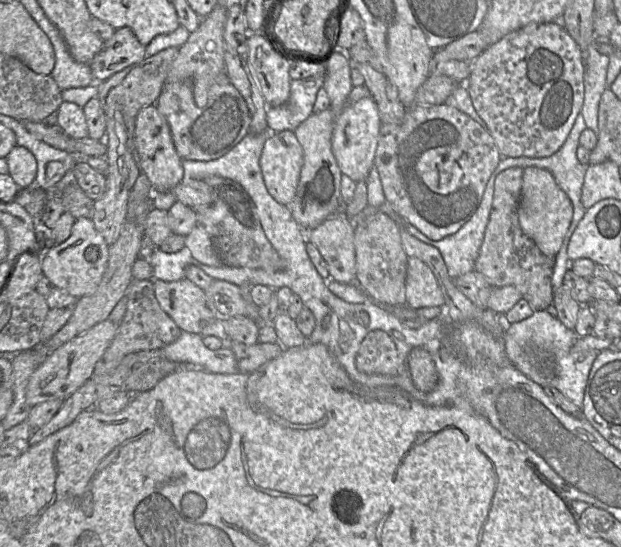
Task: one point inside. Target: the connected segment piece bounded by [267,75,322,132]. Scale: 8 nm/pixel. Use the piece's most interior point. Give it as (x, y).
(288, 116)

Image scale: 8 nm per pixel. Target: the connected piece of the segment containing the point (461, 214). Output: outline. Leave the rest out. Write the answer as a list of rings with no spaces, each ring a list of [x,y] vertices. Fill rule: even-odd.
[[[414,104],[406,109],[400,124],[381,124],[374,166],[378,170],[386,202],[431,240],[456,233],[476,212],[486,185],[501,154],[487,128],[460,110],[446,105]]]

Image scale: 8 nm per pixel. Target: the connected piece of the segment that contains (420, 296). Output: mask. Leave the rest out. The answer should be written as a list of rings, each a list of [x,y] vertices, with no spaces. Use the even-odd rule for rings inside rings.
[[[408,257],[405,284],[406,305],[413,309],[444,306],[439,284],[429,266],[416,257]]]

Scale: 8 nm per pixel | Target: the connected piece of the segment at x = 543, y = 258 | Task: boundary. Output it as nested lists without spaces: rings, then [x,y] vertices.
[[[520,167],[508,168],[496,178],[492,209],[474,271],[481,273],[492,287],[514,286],[535,312],[553,304],[551,278],[555,258],[543,254],[520,227],[517,210],[523,171]]]

